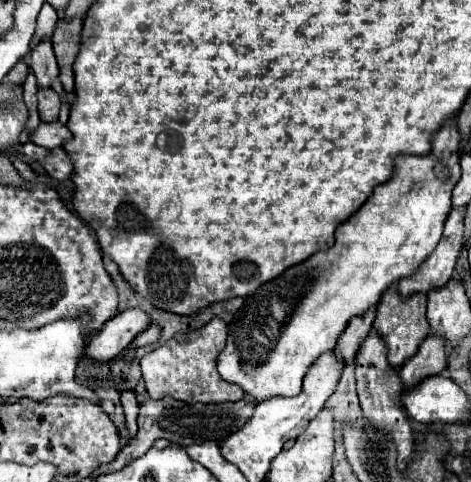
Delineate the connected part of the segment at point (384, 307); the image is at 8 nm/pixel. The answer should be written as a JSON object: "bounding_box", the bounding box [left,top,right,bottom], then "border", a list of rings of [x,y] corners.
{"bounding_box":[373,285,429,369],"border":[[[391,285],[381,297],[373,329],[377,329],[377,333],[385,339],[389,349],[389,363],[393,369],[399,369],[409,357],[413,357],[421,341],[429,335],[429,323],[425,311],[427,311],[427,293],[413,293],[409,297],[401,297],[397,285]]]}

